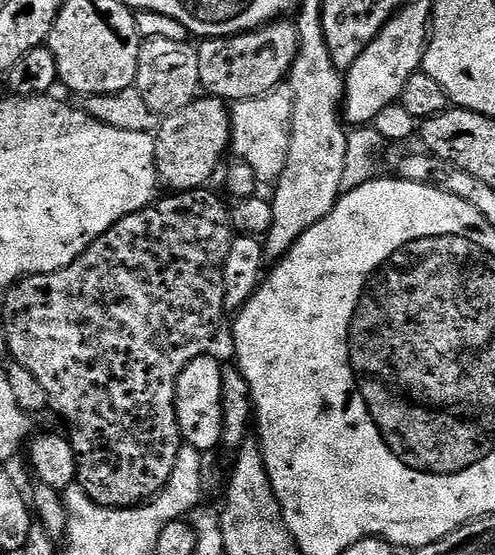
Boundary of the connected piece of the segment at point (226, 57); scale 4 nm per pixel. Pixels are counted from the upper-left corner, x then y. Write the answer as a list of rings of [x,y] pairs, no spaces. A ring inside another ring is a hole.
[[[266,25],[225,39],[204,40],[203,45],[197,47],[202,92],[214,99],[236,101],[259,97],[286,82],[297,56],[297,29],[293,25],[277,26],[281,25]]]

